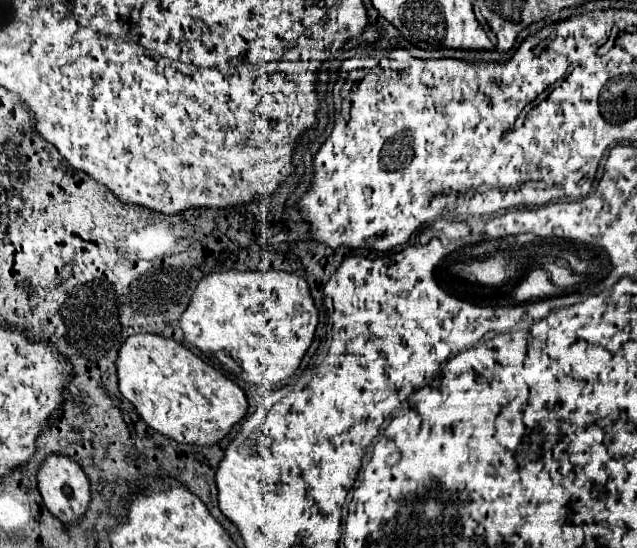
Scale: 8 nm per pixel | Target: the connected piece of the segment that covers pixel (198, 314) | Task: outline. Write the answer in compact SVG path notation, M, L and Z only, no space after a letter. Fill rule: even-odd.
M226 270L204 276L180 318L186 342L204 354L228 352L242 368L240 378L262 386L278 384L298 370L314 340L316 324L318 310L306 280L273 270Z

